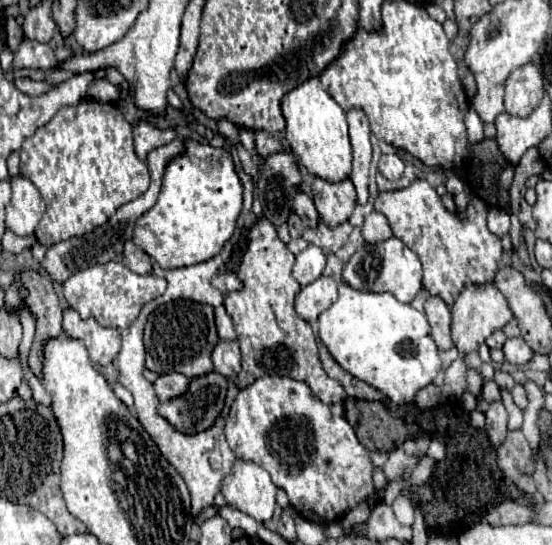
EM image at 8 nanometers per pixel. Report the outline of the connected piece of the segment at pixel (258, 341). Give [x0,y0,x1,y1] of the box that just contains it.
[225,218,347,404]

